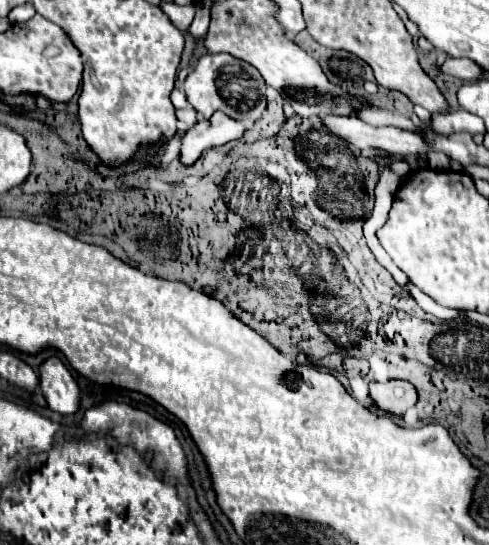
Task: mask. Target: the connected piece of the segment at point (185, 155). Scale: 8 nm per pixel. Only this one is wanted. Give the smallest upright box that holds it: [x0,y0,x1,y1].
[179,112,245,166]

